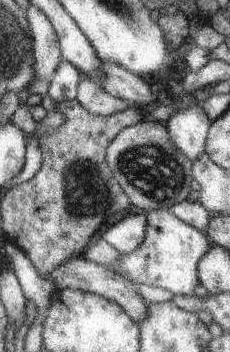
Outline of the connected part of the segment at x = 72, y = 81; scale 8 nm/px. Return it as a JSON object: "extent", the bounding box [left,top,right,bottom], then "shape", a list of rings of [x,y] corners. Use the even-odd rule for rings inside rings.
{"extent":[48,60,83,102],"shape":[[[63,60],[54,71],[48,85],[48,96],[56,102],[75,99],[83,73],[72,63]]]}

